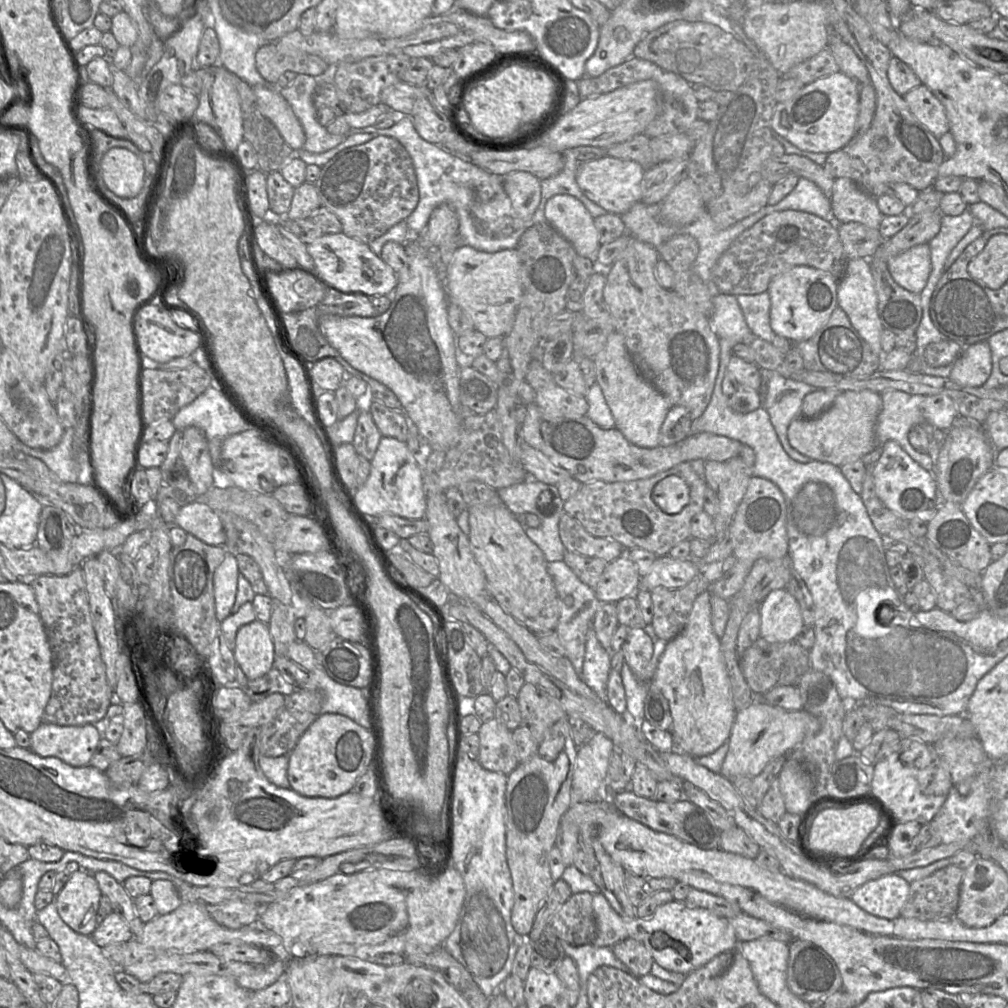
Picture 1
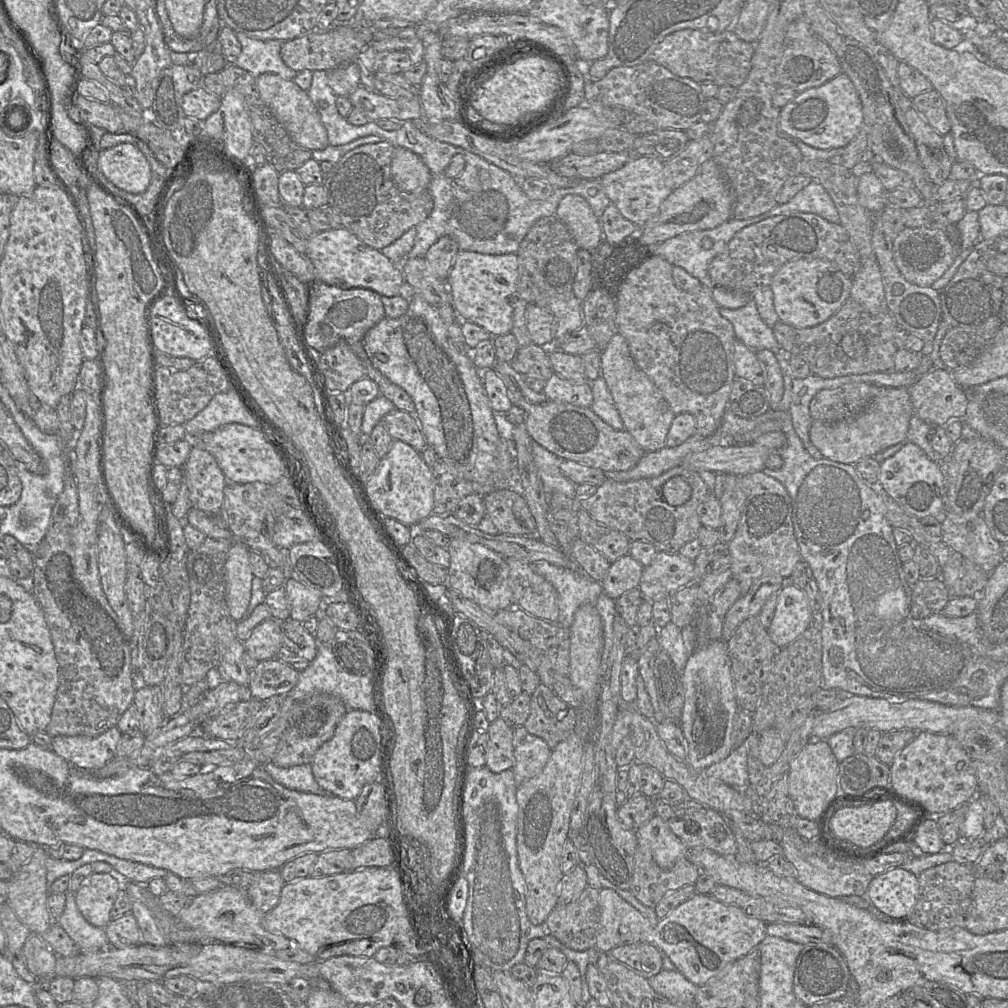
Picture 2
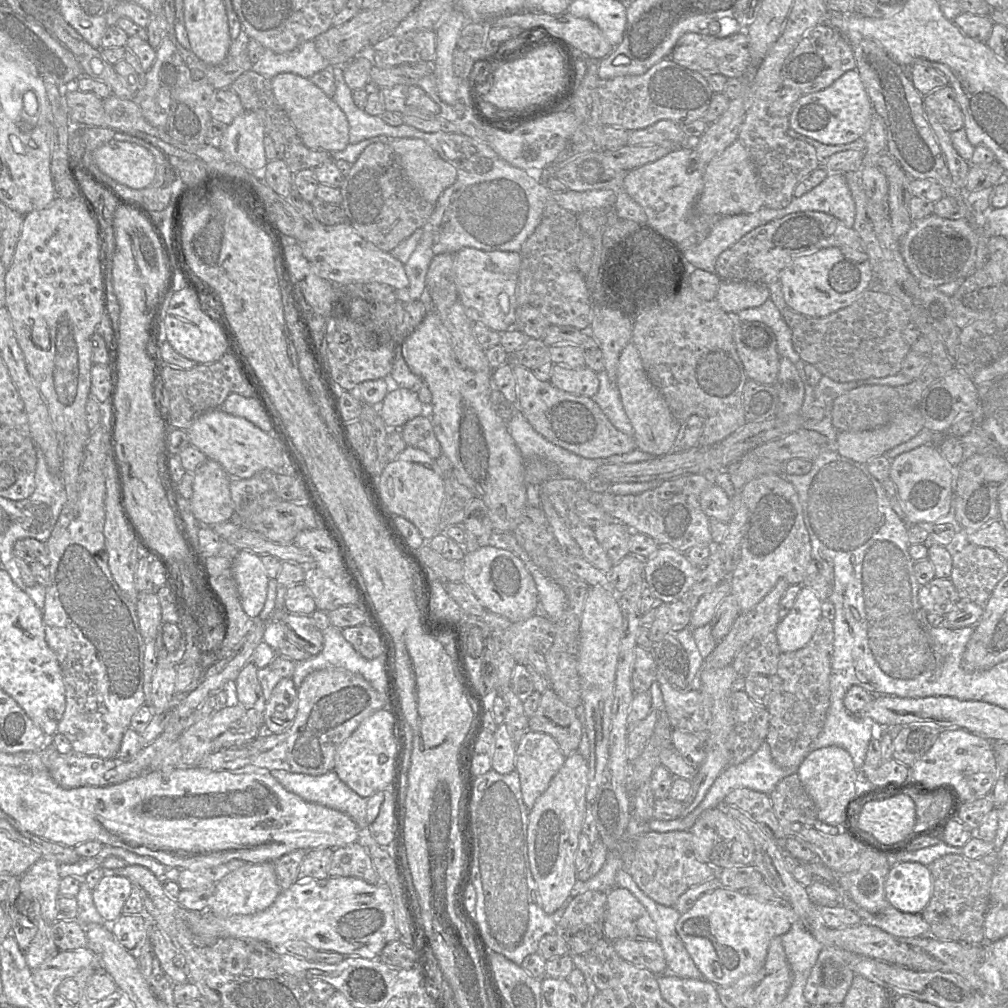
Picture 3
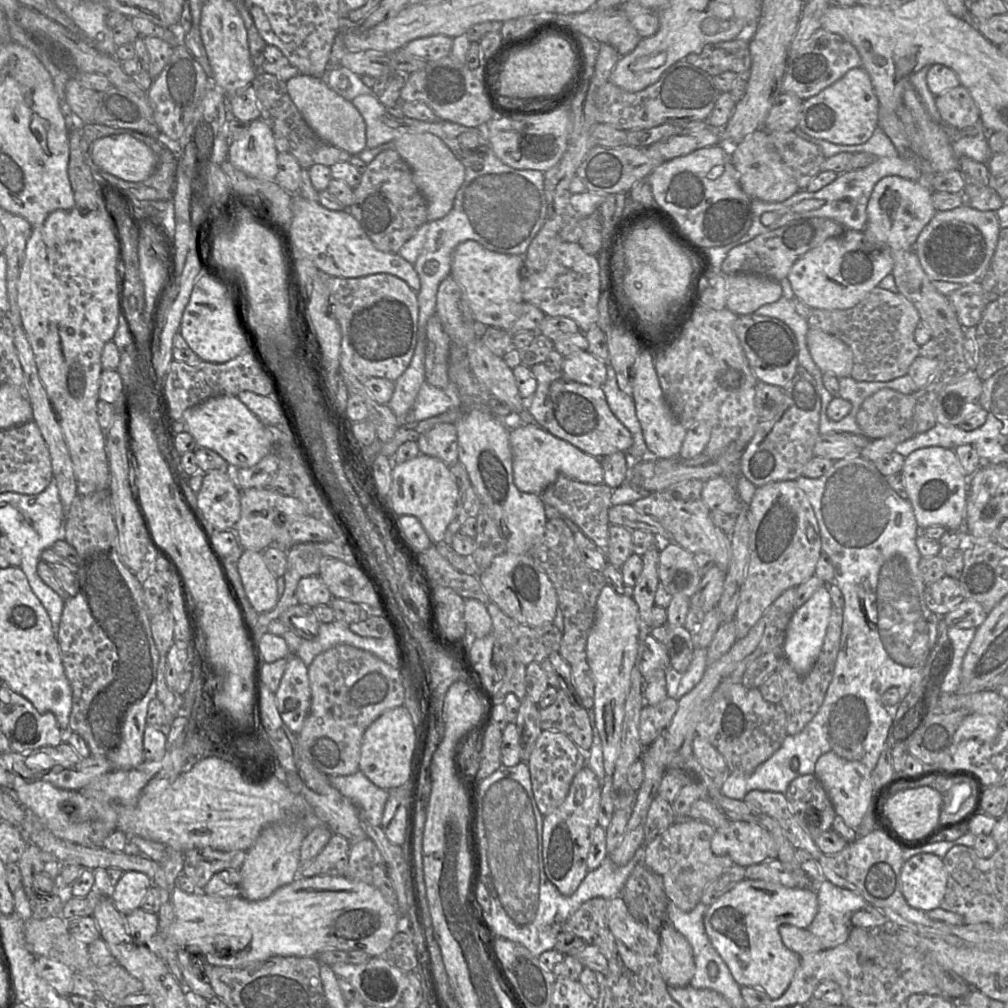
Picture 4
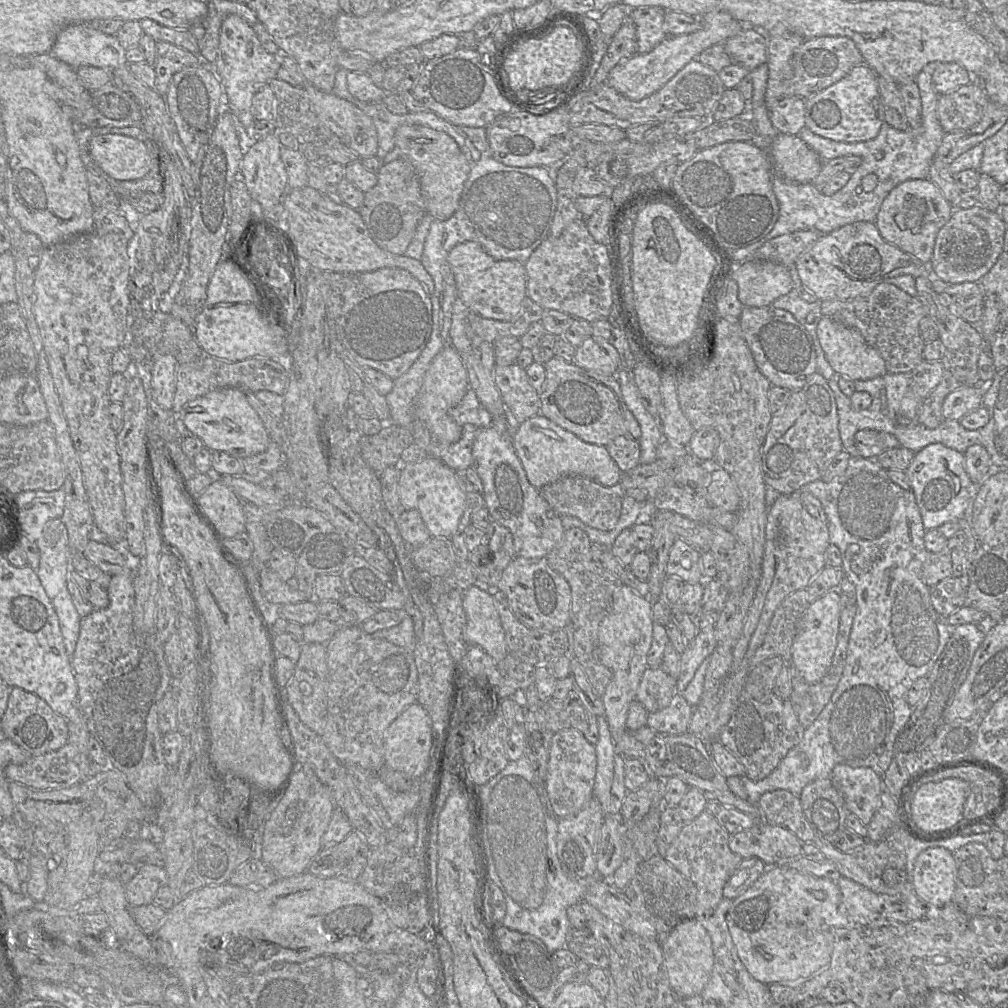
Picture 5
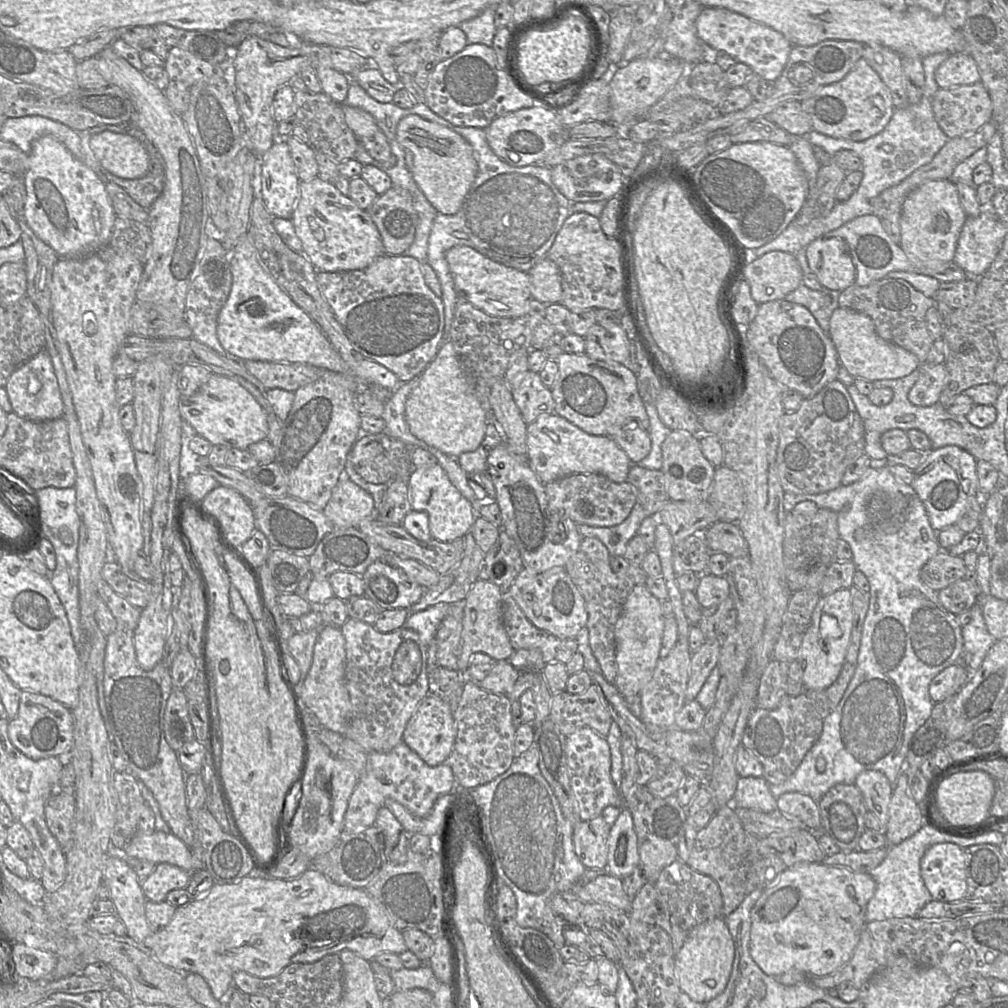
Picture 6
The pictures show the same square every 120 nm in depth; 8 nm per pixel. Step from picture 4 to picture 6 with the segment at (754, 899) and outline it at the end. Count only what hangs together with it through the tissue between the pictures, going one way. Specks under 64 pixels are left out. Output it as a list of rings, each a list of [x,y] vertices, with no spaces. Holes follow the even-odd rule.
[[[800,863],[788,867],[771,884],[765,888],[751,909],[751,931],[749,952],[758,967],[768,976],[779,977],[790,971],[801,971],[811,977],[823,977],[846,964],[859,942],[863,928],[866,925],[866,908],[873,897],[876,883],[866,872],[853,872],[847,868],[827,866],[822,863]]]

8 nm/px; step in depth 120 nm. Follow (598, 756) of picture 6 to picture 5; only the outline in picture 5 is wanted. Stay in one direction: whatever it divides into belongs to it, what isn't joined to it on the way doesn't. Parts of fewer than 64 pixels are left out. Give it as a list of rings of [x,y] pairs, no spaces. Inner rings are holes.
[[[564,729],[554,733],[548,772],[543,783],[556,816],[569,817],[576,815],[594,798],[596,769],[596,745],[590,743],[582,732],[577,729]]]

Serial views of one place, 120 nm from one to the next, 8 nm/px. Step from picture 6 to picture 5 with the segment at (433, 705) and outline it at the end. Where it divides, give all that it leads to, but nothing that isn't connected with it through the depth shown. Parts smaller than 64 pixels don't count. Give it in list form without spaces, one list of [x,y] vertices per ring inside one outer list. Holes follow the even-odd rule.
[[[417,702],[409,705],[385,730],[383,765],[411,779],[419,779],[427,770],[433,746],[432,720]]]

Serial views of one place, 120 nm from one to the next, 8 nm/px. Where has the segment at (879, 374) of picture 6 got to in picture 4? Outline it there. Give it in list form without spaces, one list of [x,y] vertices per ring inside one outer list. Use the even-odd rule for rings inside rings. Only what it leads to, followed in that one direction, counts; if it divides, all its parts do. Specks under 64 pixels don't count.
[[[808,329],[807,348],[822,373],[830,373],[838,378],[850,376],[853,353],[838,337],[821,330]]]

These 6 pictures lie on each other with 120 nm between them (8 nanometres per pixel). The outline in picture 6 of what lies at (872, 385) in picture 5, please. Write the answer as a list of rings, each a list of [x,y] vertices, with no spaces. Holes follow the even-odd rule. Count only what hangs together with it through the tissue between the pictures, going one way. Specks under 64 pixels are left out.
[[[919,368],[902,378],[872,381],[874,389],[890,388],[893,390],[894,395],[891,402],[889,402],[884,406],[874,405],[869,400],[869,398],[866,395],[861,394],[853,384],[847,387],[847,390],[855,405],[855,408],[864,424],[865,454],[869,456],[871,460],[885,460],[887,458],[888,454],[882,448],[880,440],[881,435],[886,431],[892,429],[903,430],[904,428],[918,430],[919,428],[917,427],[908,427],[908,426],[915,426],[914,423],[916,420],[919,420],[920,423],[937,423],[937,419],[940,418],[947,418],[947,419],[956,418],[956,415],[948,413],[947,410],[939,403],[936,403],[931,406],[922,407],[922,406],[916,406],[908,400],[908,392],[916,383],[918,378],[919,378]]]

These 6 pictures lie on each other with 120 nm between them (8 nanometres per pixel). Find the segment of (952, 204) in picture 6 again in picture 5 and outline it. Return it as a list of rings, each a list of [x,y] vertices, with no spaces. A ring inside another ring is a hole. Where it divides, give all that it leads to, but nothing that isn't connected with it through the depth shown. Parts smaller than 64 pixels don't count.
[[[929,179],[907,180],[894,187],[884,199],[875,224],[881,236],[923,263],[929,263],[939,230],[948,222],[954,207]]]

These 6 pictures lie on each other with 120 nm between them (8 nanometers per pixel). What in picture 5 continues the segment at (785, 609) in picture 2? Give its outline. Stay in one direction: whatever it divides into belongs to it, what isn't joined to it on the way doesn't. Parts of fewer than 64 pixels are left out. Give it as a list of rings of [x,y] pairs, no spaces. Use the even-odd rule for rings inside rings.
[[[829,591],[809,605],[799,622],[799,630],[792,645],[791,661],[808,683],[819,682],[831,666],[839,632],[839,604],[839,591]]]

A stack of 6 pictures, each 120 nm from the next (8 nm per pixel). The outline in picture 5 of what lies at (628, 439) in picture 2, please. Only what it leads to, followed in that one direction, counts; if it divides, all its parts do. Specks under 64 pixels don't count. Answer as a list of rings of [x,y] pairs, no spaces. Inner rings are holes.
[[[558,356],[543,365],[546,381],[540,395],[540,415],[589,444],[606,446],[618,436],[640,438],[640,425],[627,408],[615,376],[585,370]]]

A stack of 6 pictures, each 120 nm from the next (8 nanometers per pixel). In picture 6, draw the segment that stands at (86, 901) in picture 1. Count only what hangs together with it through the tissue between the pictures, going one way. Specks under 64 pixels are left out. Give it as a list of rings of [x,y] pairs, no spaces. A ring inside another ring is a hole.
[[[159,863],[152,873],[141,882],[141,888],[147,901],[163,902],[170,891],[186,889],[189,885],[191,874],[191,872],[178,866]]]

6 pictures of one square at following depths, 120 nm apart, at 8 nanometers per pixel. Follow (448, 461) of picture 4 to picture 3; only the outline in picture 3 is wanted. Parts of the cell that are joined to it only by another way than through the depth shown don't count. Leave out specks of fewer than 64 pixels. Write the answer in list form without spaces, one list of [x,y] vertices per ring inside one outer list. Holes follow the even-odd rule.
[[[428,414],[417,416],[408,421],[399,429],[399,432],[408,446],[419,448],[434,459],[443,454]]]

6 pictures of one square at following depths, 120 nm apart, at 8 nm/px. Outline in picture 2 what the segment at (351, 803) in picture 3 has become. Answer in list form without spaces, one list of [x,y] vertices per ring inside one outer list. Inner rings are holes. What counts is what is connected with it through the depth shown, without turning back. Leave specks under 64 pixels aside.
[[[269,761],[265,769],[277,783],[300,792],[326,795],[327,793],[315,780],[310,764],[280,767]]]

